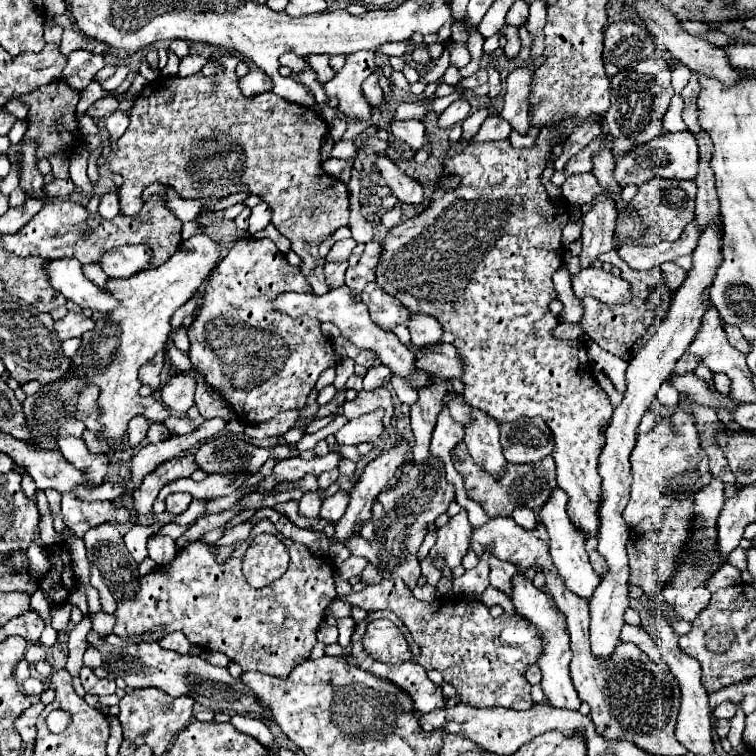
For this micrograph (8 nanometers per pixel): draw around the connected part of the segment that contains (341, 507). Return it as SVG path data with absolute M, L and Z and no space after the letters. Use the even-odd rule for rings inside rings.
M338 491L338 493L334 493L332 497L328 497L328 499L322 501L320 517L326 519L326 521L336 523L338 519L342 519L346 507L348 507L348 495L346 495L344 491Z

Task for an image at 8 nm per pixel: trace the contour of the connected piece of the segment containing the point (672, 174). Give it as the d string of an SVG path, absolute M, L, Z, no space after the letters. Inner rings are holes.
M678 131L678 133L666 133L660 135L660 139L652 139L648 143L642 143L642 147L636 147L628 151L624 157L616 157L616 169L614 179L620 187L626 185L642 185L654 177L666 177L666 179L694 179L698 171L698 147L696 137L690 131Z

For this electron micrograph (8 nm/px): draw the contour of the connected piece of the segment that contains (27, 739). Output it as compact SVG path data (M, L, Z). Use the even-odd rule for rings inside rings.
M36 703L36 705L28 707L22 713L22 717L18 717L18 721L14 723L16 731L20 733L20 737L24 739L24 743L34 743L34 739L36 739L36 719L42 713L42 709L44 709L44 705Z

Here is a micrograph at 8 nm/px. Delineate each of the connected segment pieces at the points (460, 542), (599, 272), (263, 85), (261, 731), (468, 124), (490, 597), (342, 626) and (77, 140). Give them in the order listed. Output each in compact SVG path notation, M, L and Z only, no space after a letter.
M461 509L458 515L450 517L450 521L438 529L436 545L430 549L428 557L436 569L454 569L462 563L462 557L470 549L470 521L468 511Z
M596 267L582 269L578 275L574 275L572 289L578 299L594 297L608 305L632 301L632 289L626 279L614 277L612 273L606 273L604 269L596 269Z
M252 69L248 75L238 79L238 87L240 87L244 97L254 97L258 93L264 93L264 91L272 89L272 81L270 81L268 75L264 75L264 71Z
M232 715L230 723L234 725L234 729L238 729L244 735L250 735L254 739L258 739L264 747L270 747L272 743L272 733L268 729L268 725L252 715Z
M480 107L478 111L474 111L472 115L468 115L464 121L462 121L462 137L464 139L470 139L482 125L482 121L488 117L488 109L486 107Z
M488 586L486 591L482 594L481 601L488 607L492 608L495 605L499 605L504 609L507 615L516 615L516 610L512 605L510 599L500 590Z
M350 616L338 619L337 623L339 631L338 643L341 646L346 647L351 641L351 636L355 629L356 623Z
M58 79L58 81L54 81L54 83L48 83L48 85L44 85L44 87L38 87L36 91L32 91L32 93L28 93L28 95L22 95L20 99L16 99L16 101L20 101L20 103L24 103L24 105L28 105L28 131L26 131L26 135L22 137L22 141L14 147L16 149L16 157L20 157L20 147L24 147L24 141L26 143L36 143L38 145L38 149L36 149L36 159L40 161L40 159L48 159L50 155L72 155L76 149L80 149L80 143L82 143L82 135L80 135L80 129L78 129L78 119L76 119L76 103L78 103L78 99L80 99L80 91L78 89L72 89L64 79Z

